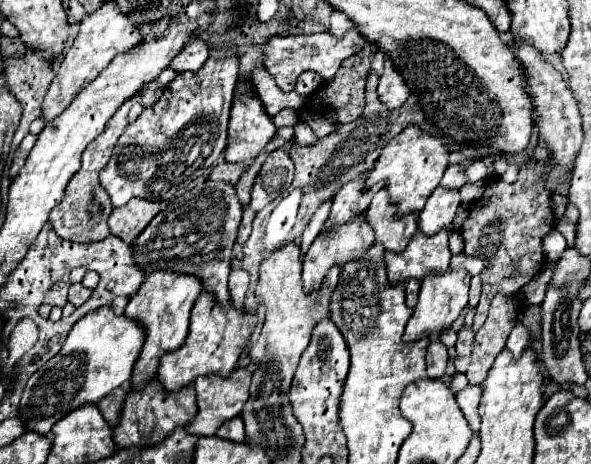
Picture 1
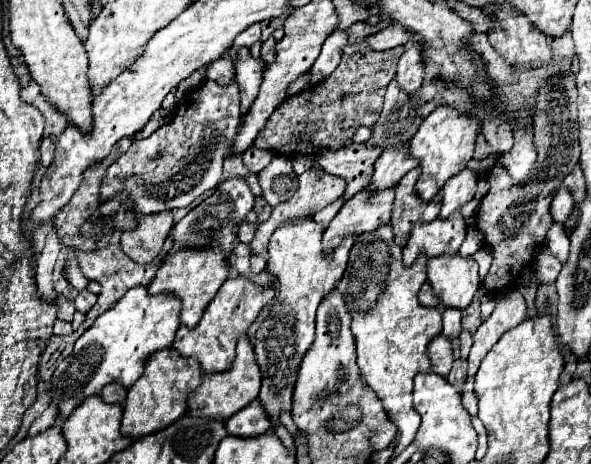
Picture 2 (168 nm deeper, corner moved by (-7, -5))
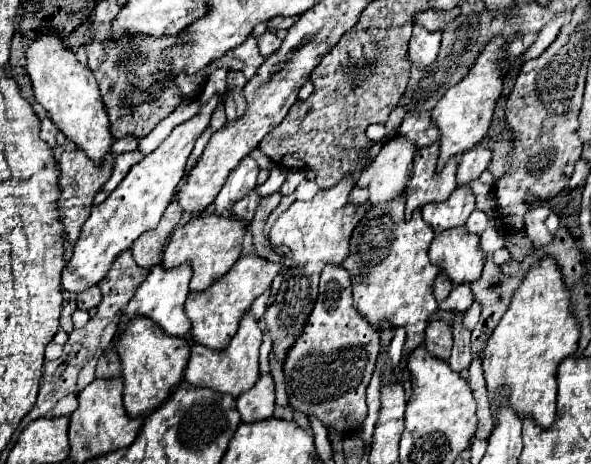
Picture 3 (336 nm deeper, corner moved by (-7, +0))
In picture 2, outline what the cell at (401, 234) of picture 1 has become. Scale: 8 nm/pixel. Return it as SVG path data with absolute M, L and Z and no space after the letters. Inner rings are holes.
M411 169L395 187L395 201L391 211L391 227L395 233L395 243L405 247L411 235L411 229L417 221L433 221L439 215L439 195L431 203L423 203L415 199L415 179L419 177L419 169Z

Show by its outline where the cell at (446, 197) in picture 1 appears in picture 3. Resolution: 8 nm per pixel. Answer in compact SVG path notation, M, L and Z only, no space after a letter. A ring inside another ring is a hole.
M475 144L471 150L467 150L461 156L459 168L457 168L457 184L469 184L481 176L483 170L487 170L489 162L493 158L493 150L489 150L487 144Z

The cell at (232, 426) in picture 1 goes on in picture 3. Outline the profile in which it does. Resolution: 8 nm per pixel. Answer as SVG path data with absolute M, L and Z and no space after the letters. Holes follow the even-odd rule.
M259 374L255 386L237 396L237 410L243 422L257 422L273 416L275 408L275 382L273 376Z

